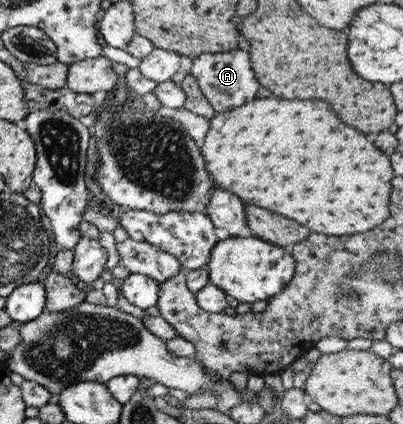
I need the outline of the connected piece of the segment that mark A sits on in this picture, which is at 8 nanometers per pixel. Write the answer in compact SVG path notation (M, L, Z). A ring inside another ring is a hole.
M238 48L224 53L202 53L192 59L190 75L215 113L234 109L256 96L258 84L254 80L254 72L250 68L249 60L250 55Z

